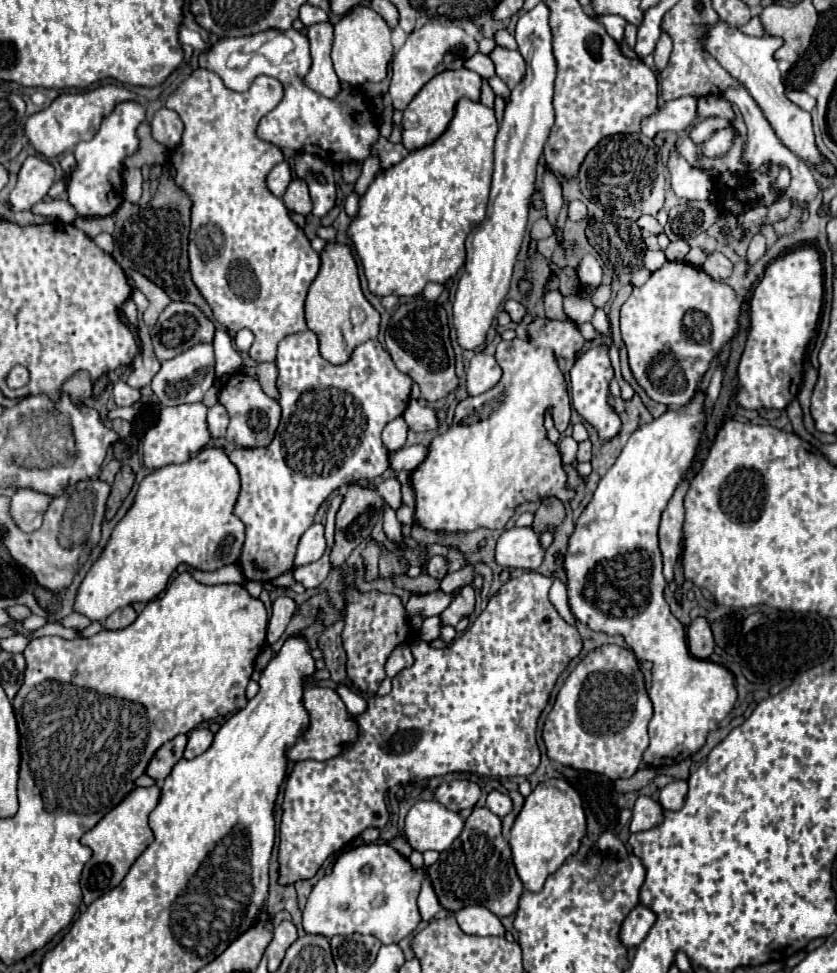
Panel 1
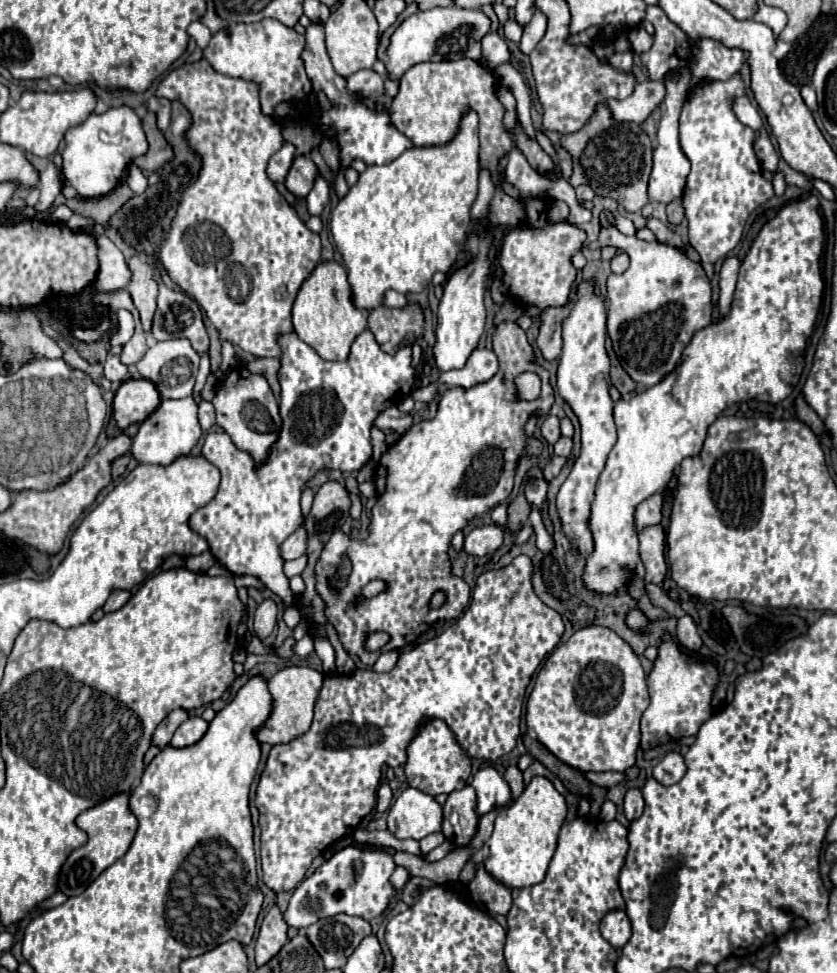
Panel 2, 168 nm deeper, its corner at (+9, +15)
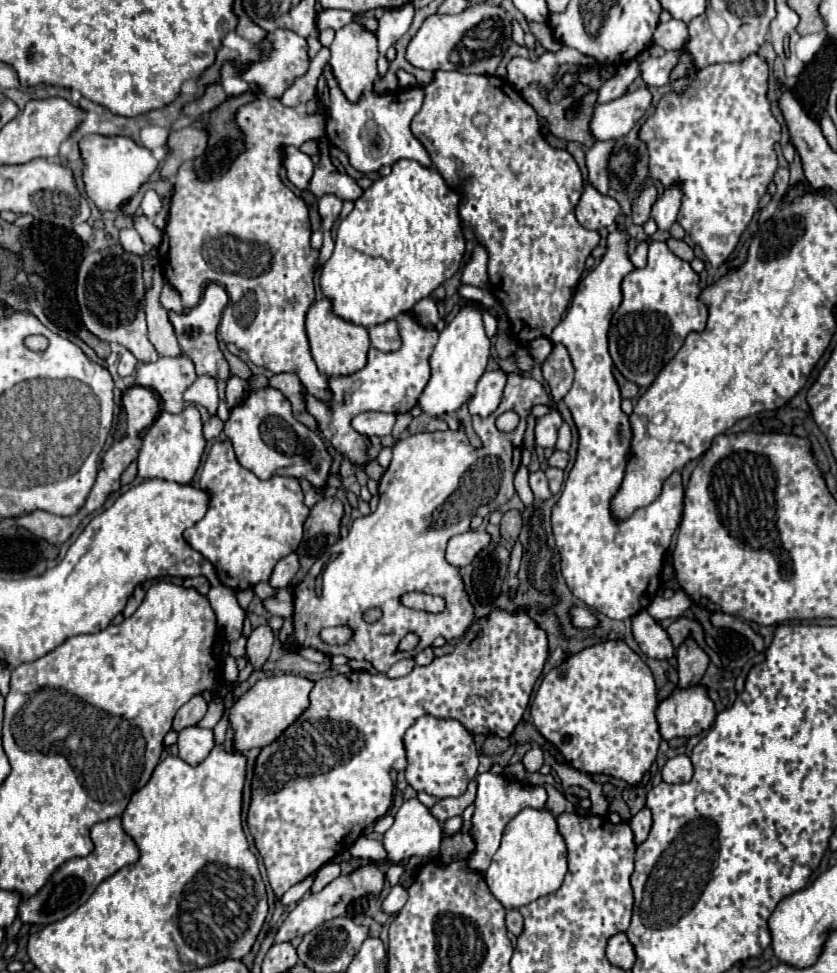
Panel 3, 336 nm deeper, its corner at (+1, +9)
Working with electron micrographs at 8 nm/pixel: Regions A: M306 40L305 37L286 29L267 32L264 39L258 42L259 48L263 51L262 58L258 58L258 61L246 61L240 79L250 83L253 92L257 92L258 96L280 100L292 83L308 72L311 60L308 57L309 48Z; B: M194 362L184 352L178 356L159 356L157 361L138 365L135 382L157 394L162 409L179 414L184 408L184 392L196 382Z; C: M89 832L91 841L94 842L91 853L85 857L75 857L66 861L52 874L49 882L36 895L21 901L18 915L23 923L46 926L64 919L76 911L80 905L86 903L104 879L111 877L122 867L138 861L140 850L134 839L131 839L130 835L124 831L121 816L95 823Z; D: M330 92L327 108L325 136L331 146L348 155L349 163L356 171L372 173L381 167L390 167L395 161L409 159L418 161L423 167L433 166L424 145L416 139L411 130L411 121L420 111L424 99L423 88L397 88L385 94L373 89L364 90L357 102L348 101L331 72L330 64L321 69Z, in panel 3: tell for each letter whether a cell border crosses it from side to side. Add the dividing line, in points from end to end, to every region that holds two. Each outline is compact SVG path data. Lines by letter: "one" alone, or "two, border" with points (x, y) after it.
A: one
B: one
C: one
D: one

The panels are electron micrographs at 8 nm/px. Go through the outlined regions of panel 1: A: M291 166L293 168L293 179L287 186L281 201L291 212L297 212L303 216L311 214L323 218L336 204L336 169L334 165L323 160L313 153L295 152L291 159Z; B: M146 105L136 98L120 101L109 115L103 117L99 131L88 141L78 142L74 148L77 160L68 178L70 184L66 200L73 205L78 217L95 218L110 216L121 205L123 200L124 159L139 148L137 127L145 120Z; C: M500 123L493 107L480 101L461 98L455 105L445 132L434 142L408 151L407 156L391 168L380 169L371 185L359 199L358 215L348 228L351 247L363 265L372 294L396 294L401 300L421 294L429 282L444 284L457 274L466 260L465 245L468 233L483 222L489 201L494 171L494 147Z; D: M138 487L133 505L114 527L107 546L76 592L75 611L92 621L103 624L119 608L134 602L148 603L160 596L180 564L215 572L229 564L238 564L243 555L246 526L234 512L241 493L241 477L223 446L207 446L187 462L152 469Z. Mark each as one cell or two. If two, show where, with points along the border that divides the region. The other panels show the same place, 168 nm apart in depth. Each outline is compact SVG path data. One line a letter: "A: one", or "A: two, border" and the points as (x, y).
A: two, border (293, 178), (298, 177), (306, 184), (311, 201), (310, 213)
B: one
C: one
D: one

